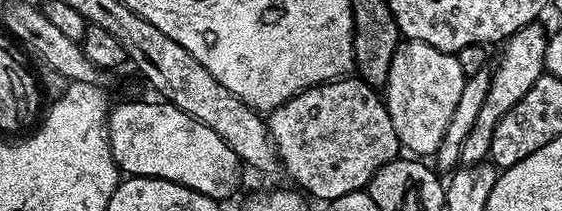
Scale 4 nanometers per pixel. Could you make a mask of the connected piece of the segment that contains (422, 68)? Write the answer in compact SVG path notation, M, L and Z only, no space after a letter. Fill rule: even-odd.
M400 42L393 65L389 65L385 102L399 142L406 150L407 147L411 150L408 152L412 156L434 156L445 137L445 129L449 129L453 109L457 109L457 101L461 101L461 89L466 80L458 54L433 49L433 45L424 43Z

